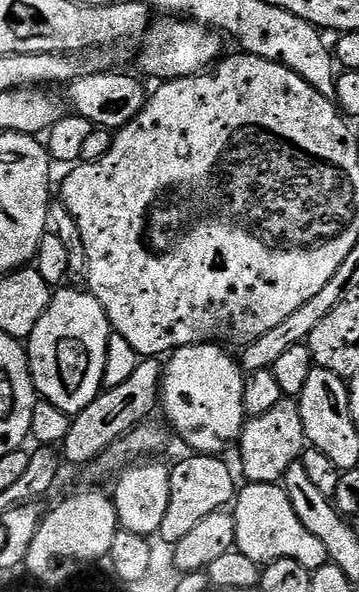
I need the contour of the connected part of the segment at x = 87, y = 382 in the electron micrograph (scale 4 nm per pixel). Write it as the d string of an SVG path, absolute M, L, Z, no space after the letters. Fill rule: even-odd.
M71 285L56 290L41 321L37 321L37 329L33 329L33 333L25 340L27 364L31 367L36 392L57 405L57 409L61 409L66 415L78 415L104 390L103 374L107 371L107 342L110 339L113 339L111 323L107 320L101 301L97 301L86 290L74 291Z

